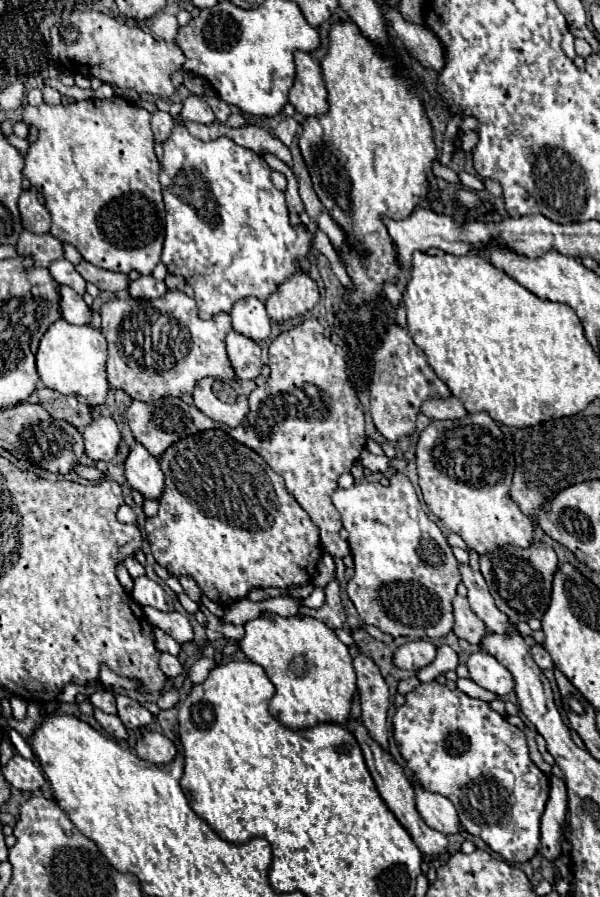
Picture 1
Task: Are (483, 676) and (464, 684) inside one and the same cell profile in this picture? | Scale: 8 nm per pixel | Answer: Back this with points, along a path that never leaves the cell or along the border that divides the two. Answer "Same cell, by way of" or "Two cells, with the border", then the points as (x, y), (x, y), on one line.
Two cells, with the border (470, 678), (478, 686), (493, 692), (499, 697)

